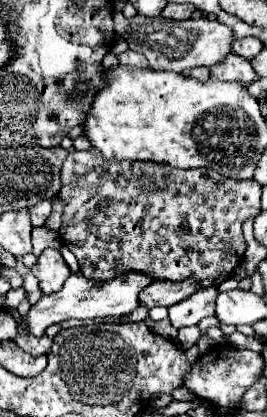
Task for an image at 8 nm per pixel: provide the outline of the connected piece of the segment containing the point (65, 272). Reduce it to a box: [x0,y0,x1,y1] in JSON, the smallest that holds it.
[31,248,71,294]

